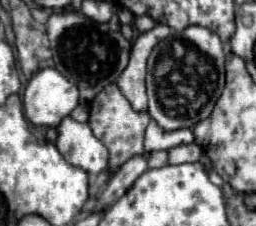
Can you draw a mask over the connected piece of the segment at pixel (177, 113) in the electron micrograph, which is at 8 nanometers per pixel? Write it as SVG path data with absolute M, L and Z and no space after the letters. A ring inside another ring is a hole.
M187 27L173 33L153 49L147 61L147 95L149 115L165 129L193 129L209 117L225 87L225 51L223 43L207 27Z

